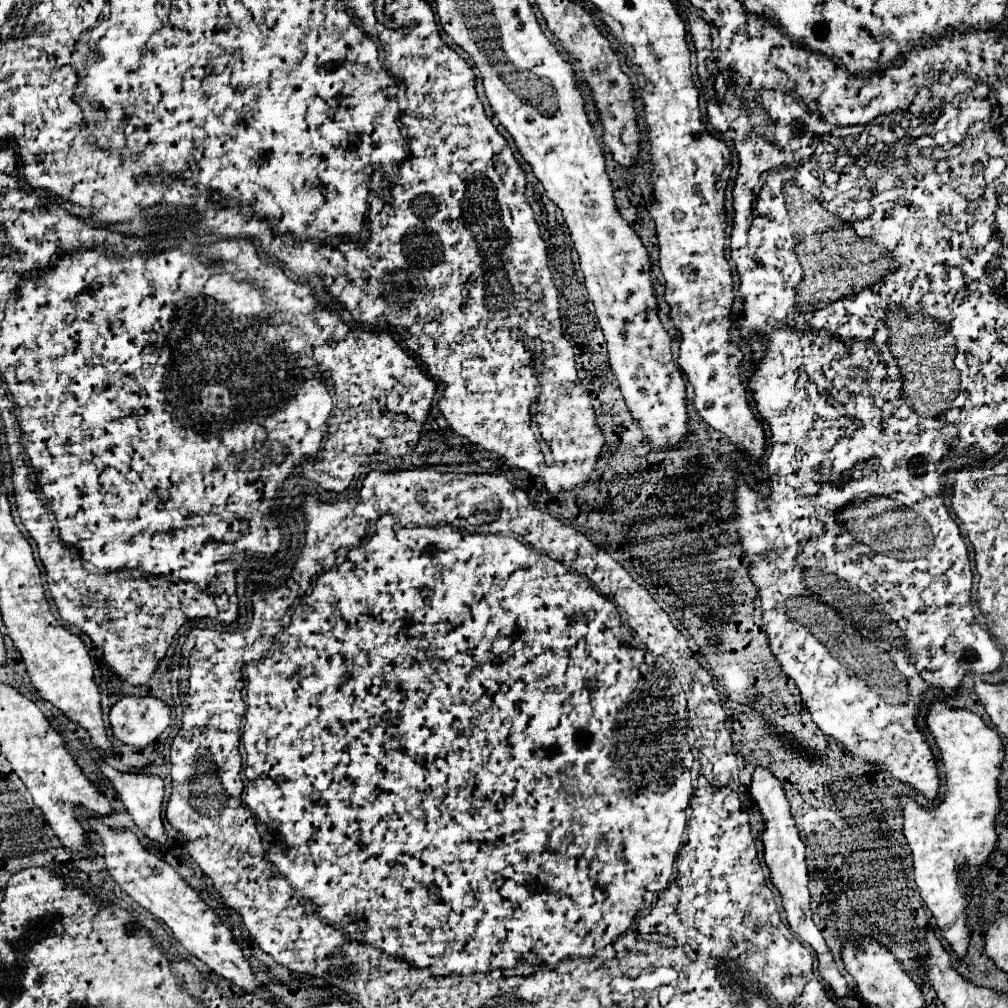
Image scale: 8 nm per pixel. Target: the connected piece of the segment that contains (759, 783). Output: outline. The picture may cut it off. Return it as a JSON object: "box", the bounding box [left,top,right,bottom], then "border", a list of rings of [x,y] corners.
{"box":[750,766,848,998],"border":[[[758,766],[752,774],[752,786],[750,786],[750,794],[756,800],[764,820],[766,820],[766,830],[764,830],[764,858],[766,858],[766,866],[770,870],[770,880],[772,884],[778,888],[780,896],[782,896],[782,906],[786,912],[786,920],[788,926],[792,928],[794,934],[798,934],[806,944],[810,944],[818,956],[818,970],[822,974],[822,978],[830,984],[830,988],[834,990],[834,994],[838,998],[848,996],[848,988],[846,988],[846,980],[844,976],[838,972],[838,966],[834,962],[834,956],[830,954],[830,948],[822,936],[822,932],[816,928],[816,924],[812,922],[812,910],[810,910],[810,892],[808,892],[808,870],[806,870],[806,862],[804,862],[804,844],[798,836],[798,828],[794,824],[794,818],[790,814],[790,804],[784,796],[782,784],[780,780],[776,780],[766,768]]]}

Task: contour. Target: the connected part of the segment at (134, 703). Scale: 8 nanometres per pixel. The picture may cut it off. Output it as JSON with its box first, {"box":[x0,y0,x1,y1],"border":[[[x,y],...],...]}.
{"box":[110,696,170,746],"border":[[[126,696],[110,710],[114,736],[128,746],[148,746],[170,726],[170,706],[158,698]]]}

